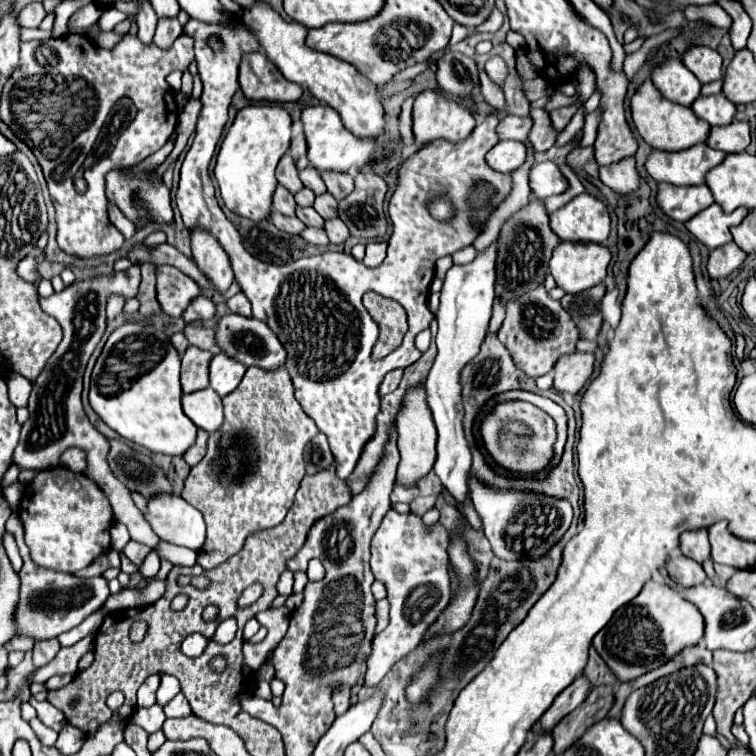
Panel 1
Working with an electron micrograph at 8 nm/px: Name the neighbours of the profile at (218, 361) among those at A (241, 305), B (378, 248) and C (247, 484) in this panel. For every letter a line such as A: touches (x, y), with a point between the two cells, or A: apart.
A: apart
B: apart
C: touches (237, 386)

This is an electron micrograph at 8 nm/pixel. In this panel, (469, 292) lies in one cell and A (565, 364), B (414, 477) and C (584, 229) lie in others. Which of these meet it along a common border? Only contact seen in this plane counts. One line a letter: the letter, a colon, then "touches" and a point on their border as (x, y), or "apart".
A: apart
B: touches (434, 422)
C: apart

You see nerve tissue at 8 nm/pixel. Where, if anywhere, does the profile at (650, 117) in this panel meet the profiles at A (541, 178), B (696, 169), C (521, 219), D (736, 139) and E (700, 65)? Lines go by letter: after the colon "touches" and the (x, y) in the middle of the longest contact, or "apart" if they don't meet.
A: apart
B: touches (678, 150)
C: apart
D: touches (707, 134)
E: apart

